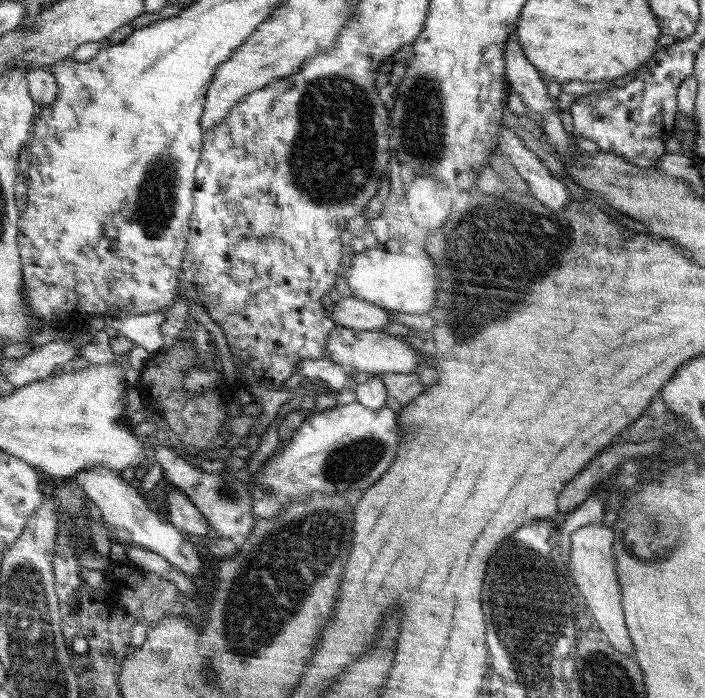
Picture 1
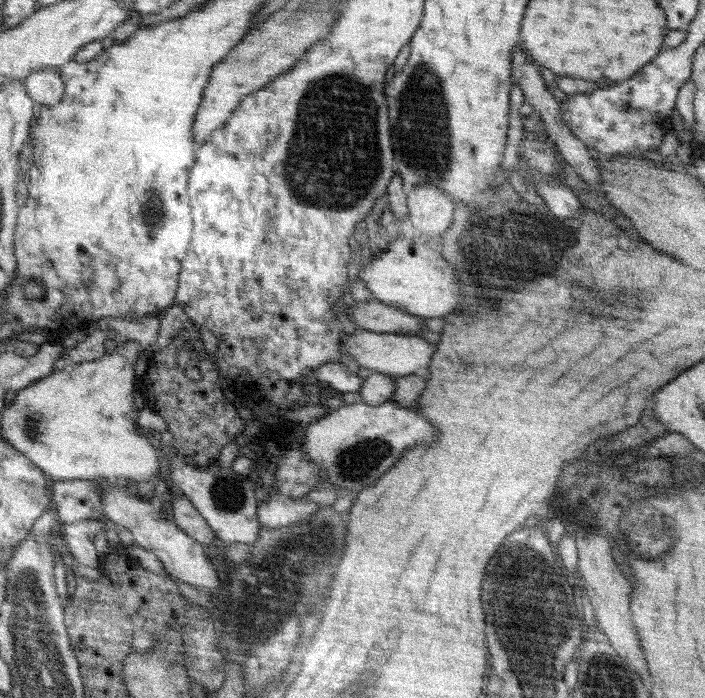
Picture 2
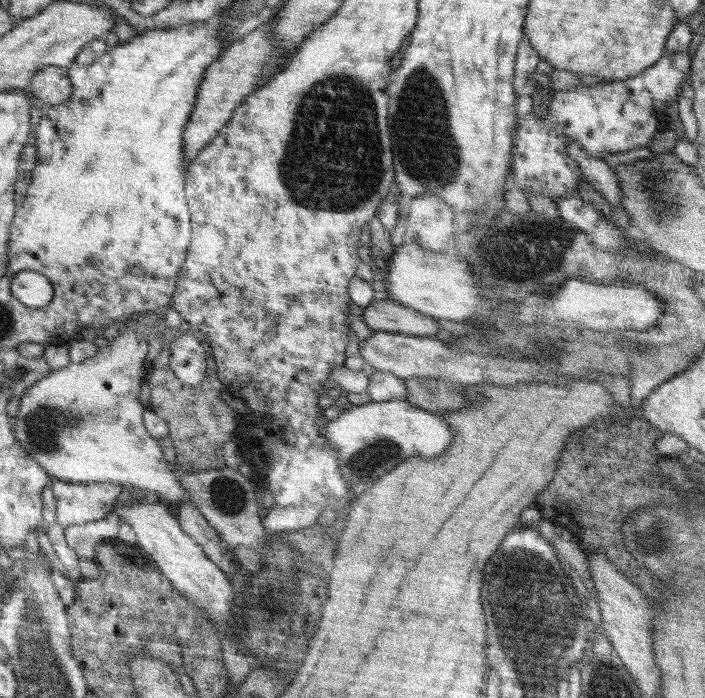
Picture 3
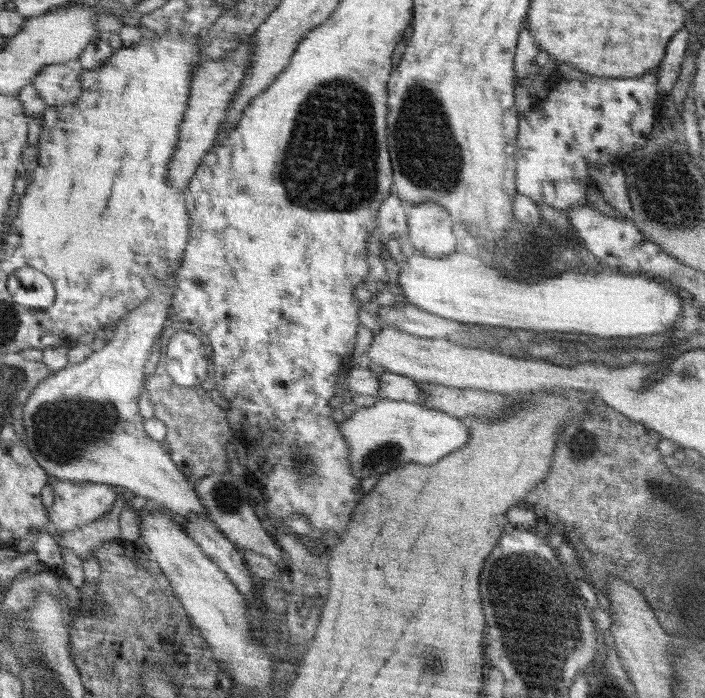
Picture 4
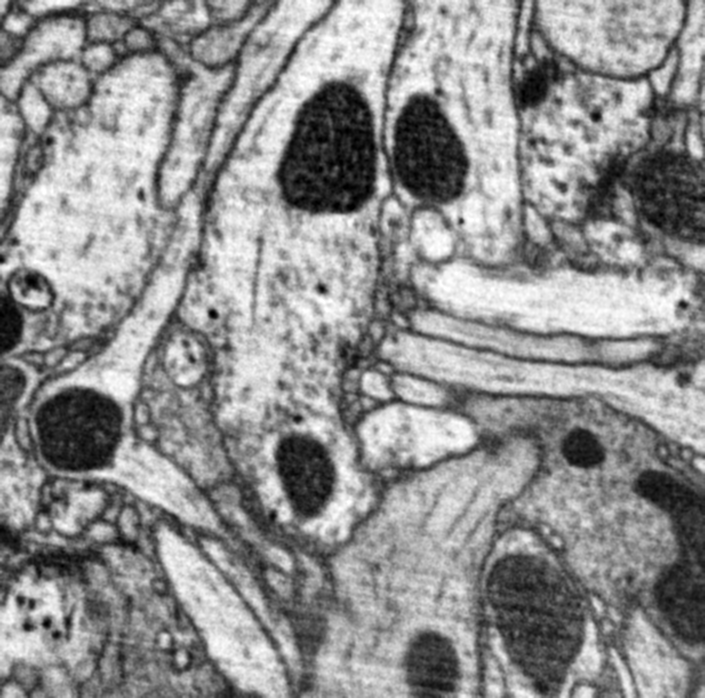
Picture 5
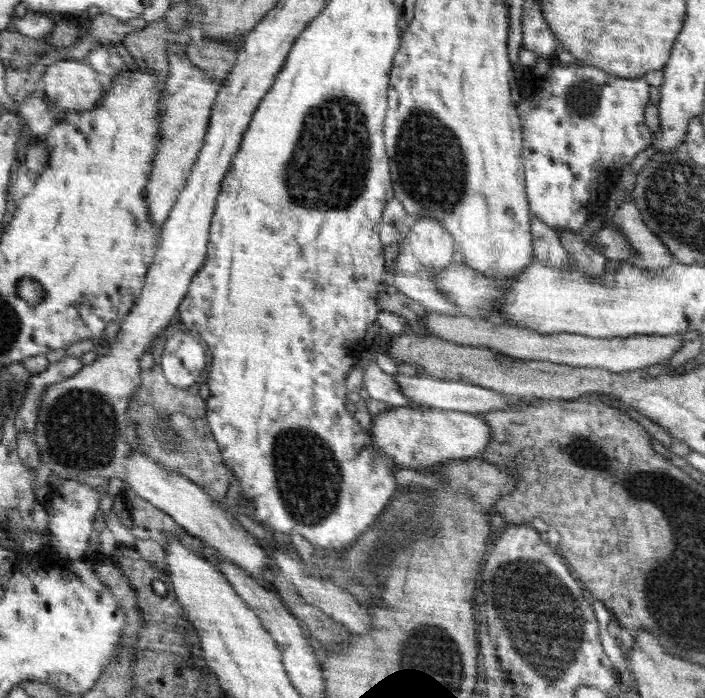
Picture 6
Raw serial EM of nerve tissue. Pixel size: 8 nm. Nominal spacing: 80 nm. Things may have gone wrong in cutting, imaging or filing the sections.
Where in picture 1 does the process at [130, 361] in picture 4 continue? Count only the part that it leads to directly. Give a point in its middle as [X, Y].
[68, 423]

